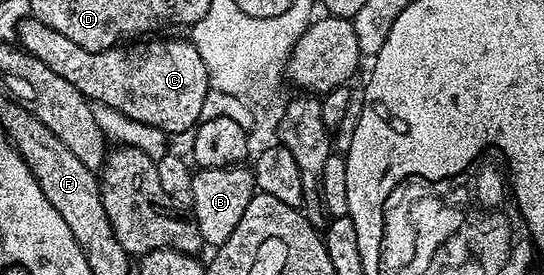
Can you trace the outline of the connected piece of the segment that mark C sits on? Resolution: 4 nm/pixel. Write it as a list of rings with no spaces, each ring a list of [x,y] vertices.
[[[31,16],[20,21],[18,31],[20,49],[42,60],[62,80],[70,80],[93,103],[114,108],[130,116],[130,120],[154,124],[154,128],[167,135],[191,130],[201,121],[203,101],[210,89],[206,64],[202,64],[202,56],[198,56],[198,48],[190,40],[152,41],[156,40],[111,46],[108,50],[87,50]]]

